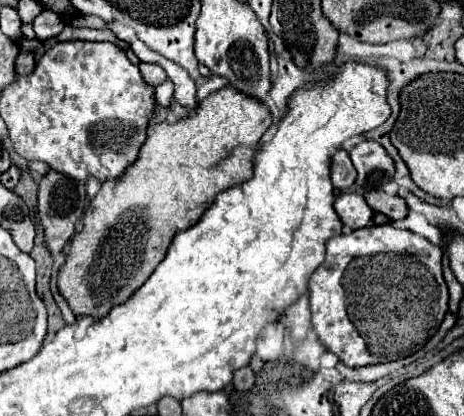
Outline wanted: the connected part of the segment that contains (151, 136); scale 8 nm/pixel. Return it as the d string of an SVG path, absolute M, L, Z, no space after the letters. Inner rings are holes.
M226 86L208 94L198 102L188 118L174 124L158 122L148 126L148 136L138 152L136 162L126 168L120 178L102 182L98 194L92 198L84 214L84 228L70 240L68 260L58 272L58 288L76 314L90 314L94 318L106 316L114 306L126 302L164 260L172 238L190 228L214 198L252 178L252 162L260 138L272 126L272 112L264 102Z

